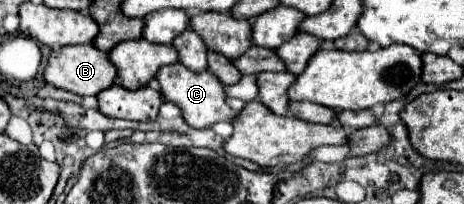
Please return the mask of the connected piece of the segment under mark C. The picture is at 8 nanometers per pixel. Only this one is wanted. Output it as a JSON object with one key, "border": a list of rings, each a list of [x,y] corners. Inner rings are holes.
{"border":[[[171,63],[171,65],[165,65],[157,71],[155,81],[159,83],[161,97],[181,109],[181,115],[189,127],[205,129],[217,121],[229,121],[237,113],[231,107],[227,107],[223,85],[219,85],[219,81],[215,81],[215,77],[211,77],[211,73],[207,73],[207,71],[193,73],[193,71],[187,71],[185,65]]]}

